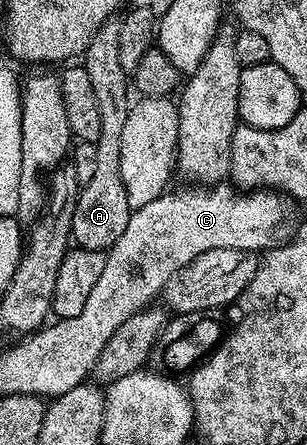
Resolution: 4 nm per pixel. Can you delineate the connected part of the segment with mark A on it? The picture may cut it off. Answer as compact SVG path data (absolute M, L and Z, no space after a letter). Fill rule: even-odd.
M111 20L98 28L92 36L84 55L88 80L96 91L96 104L100 104L100 140L96 144L96 169L92 180L81 183L78 199L70 221L70 236L75 247L84 250L109 250L120 232L128 228L132 207L124 192L124 180L120 176L120 132L124 132L124 120L128 120L131 103L126 102L128 72L120 68L121 21Z

